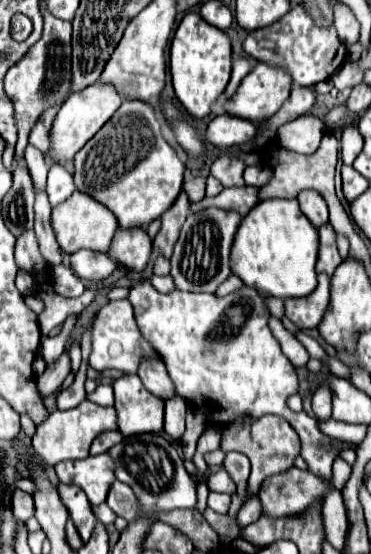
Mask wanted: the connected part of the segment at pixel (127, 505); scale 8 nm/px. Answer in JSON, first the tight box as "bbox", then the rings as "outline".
{"bbox":[106,481,142,523],"outline":[[[114,481],[114,485],[110,487],[106,503],[118,517],[124,517],[128,523],[142,515],[140,503],[138,503],[134,491],[128,485],[124,485],[122,481]]]}

